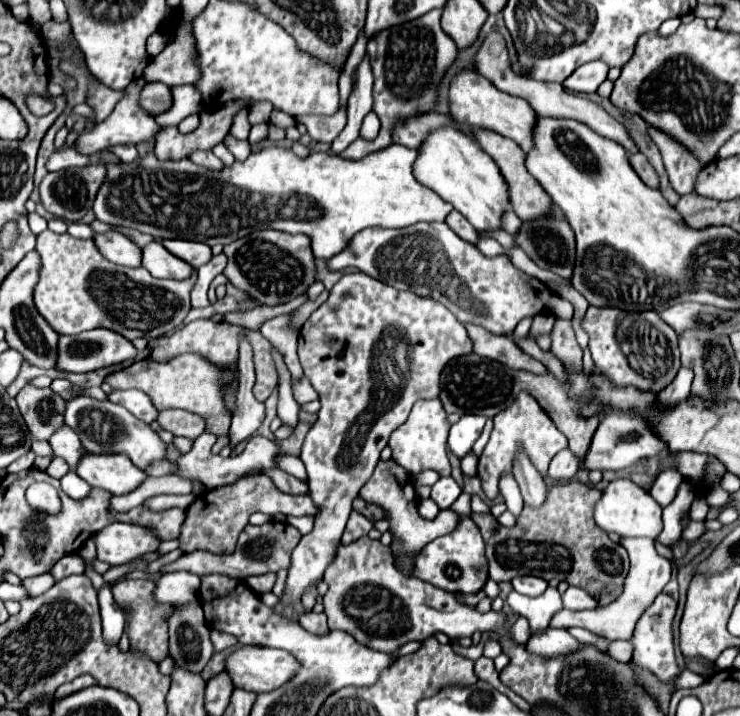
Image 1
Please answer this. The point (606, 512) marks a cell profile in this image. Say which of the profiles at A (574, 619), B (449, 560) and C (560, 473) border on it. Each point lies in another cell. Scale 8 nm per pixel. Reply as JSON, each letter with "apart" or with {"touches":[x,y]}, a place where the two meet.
{"A":{"touches":[638,537]},"B":"apart","C":"apart"}

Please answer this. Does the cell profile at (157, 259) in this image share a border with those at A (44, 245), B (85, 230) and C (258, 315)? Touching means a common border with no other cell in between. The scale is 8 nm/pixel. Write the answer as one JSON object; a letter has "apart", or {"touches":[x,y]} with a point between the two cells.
{"A":{"touches":[164,278]},"B":"apart","C":"apart"}

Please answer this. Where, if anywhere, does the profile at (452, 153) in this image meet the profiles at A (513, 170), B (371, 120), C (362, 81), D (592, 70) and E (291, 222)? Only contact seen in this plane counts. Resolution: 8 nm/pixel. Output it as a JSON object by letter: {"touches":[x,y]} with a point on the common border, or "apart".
{"A":{"touches":[498,168]},"B":"apart","C":"apart","D":"apart","E":{"touches":[428,186]}}

